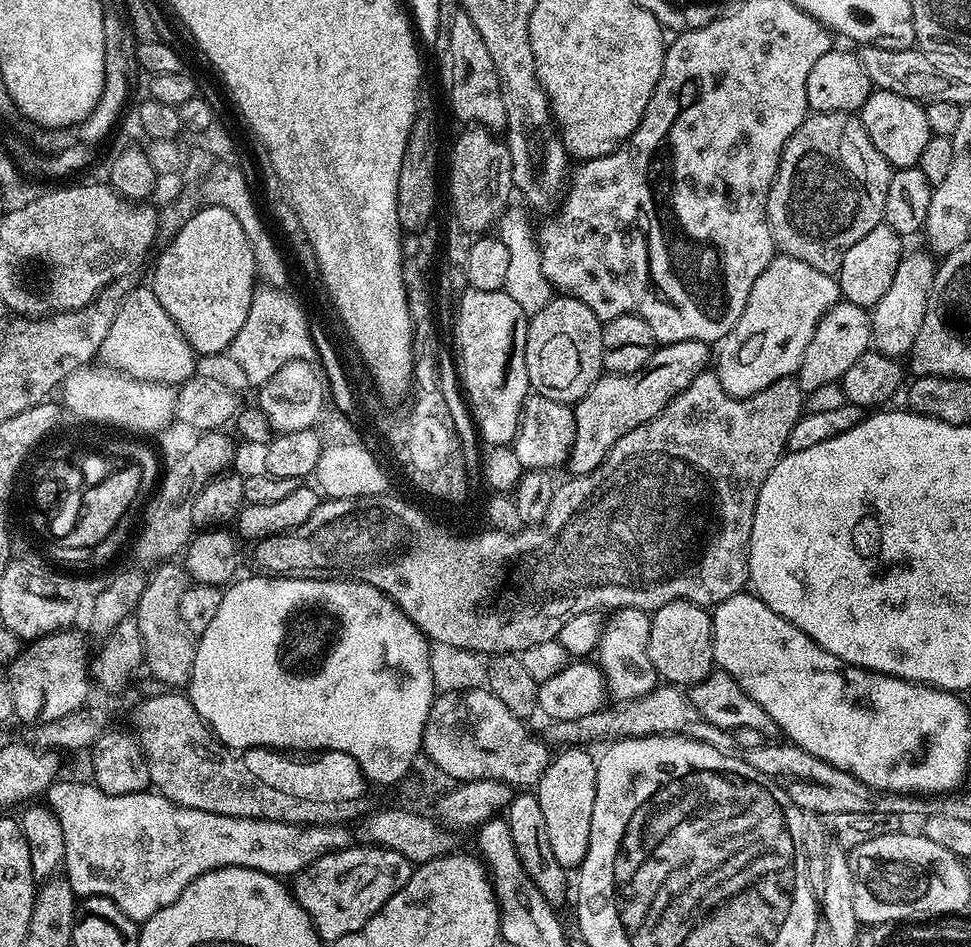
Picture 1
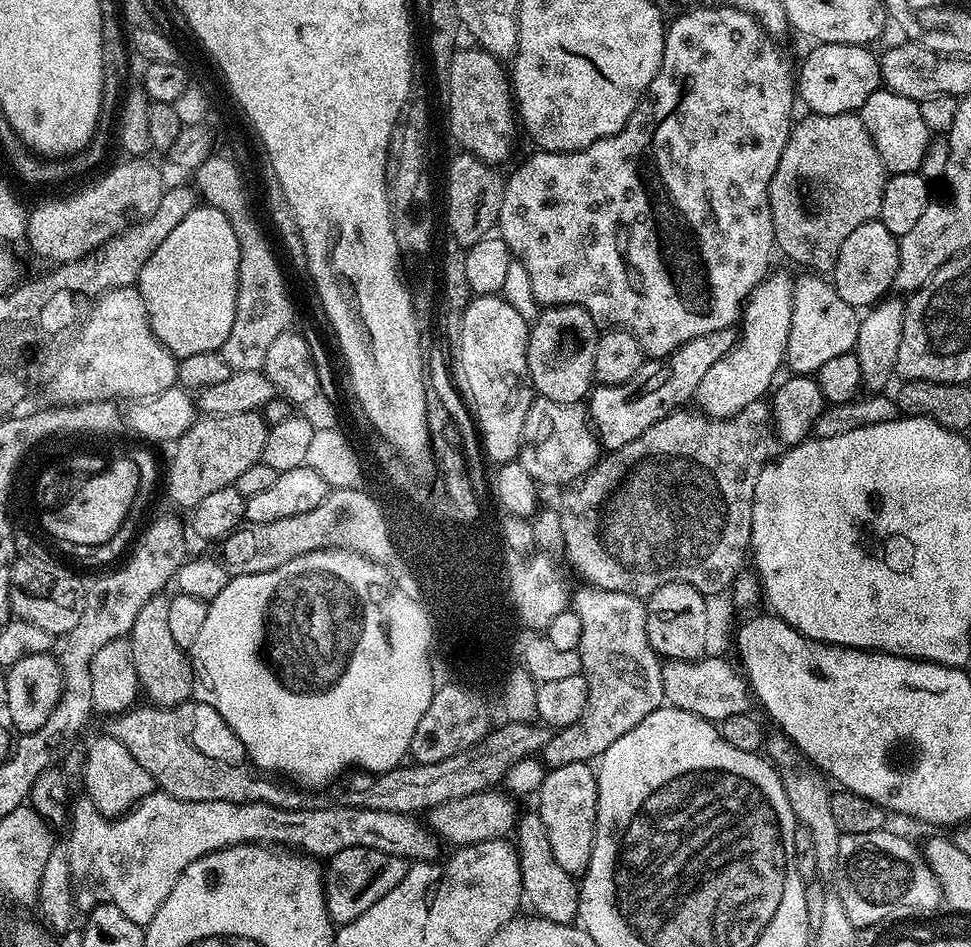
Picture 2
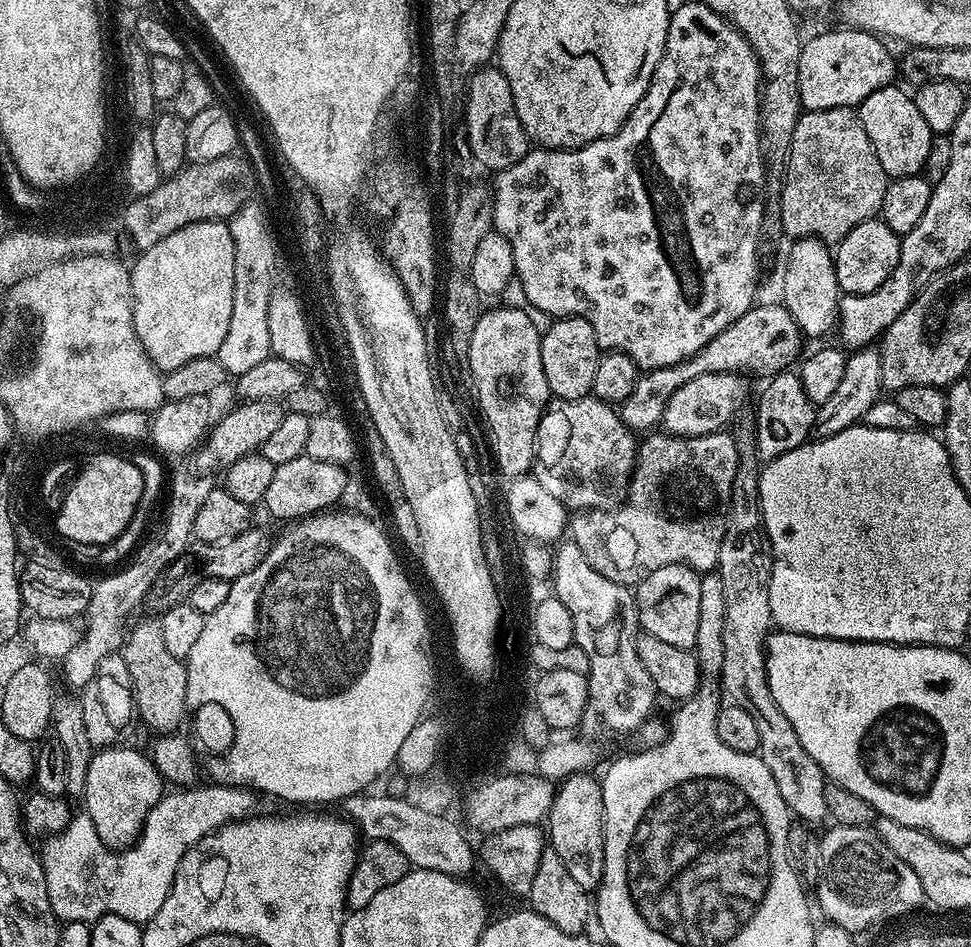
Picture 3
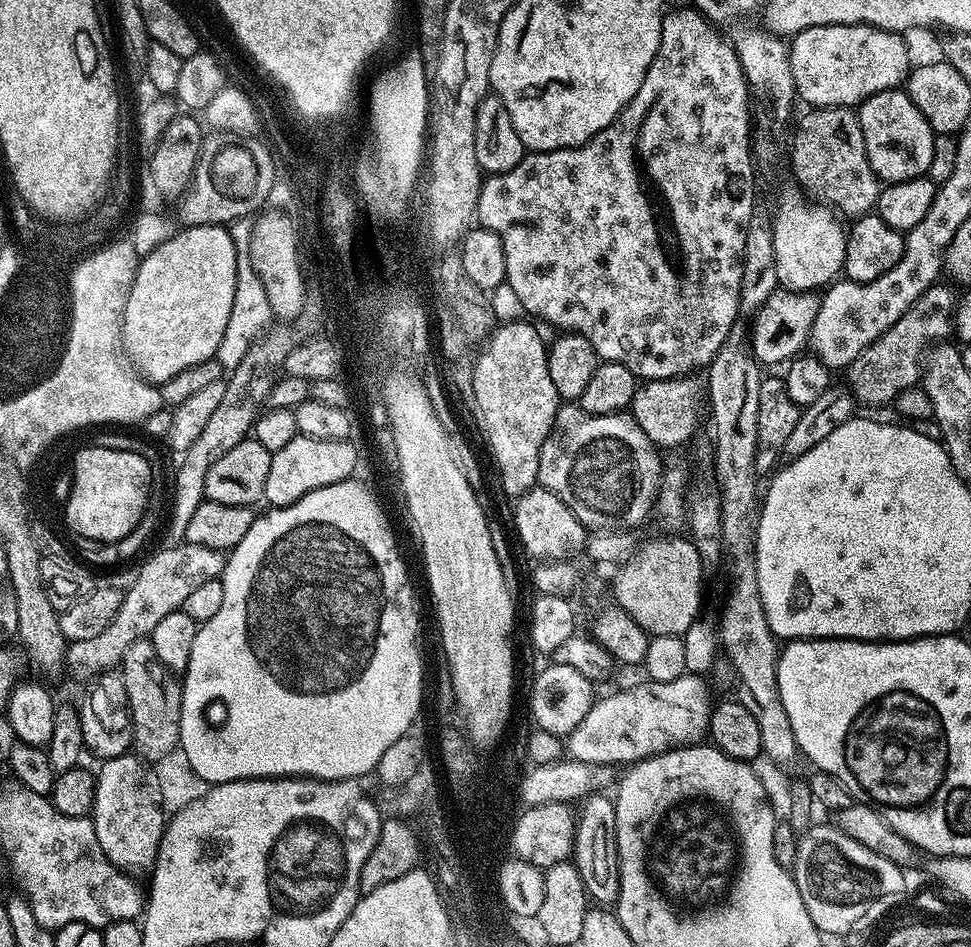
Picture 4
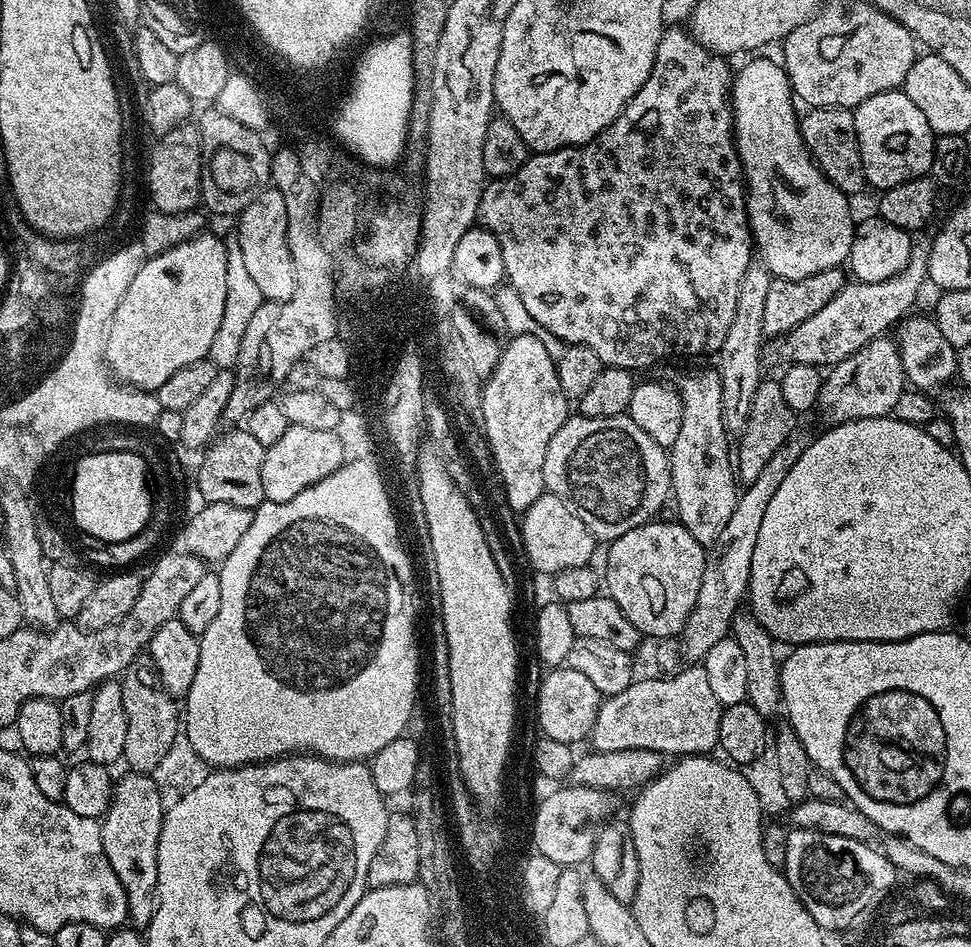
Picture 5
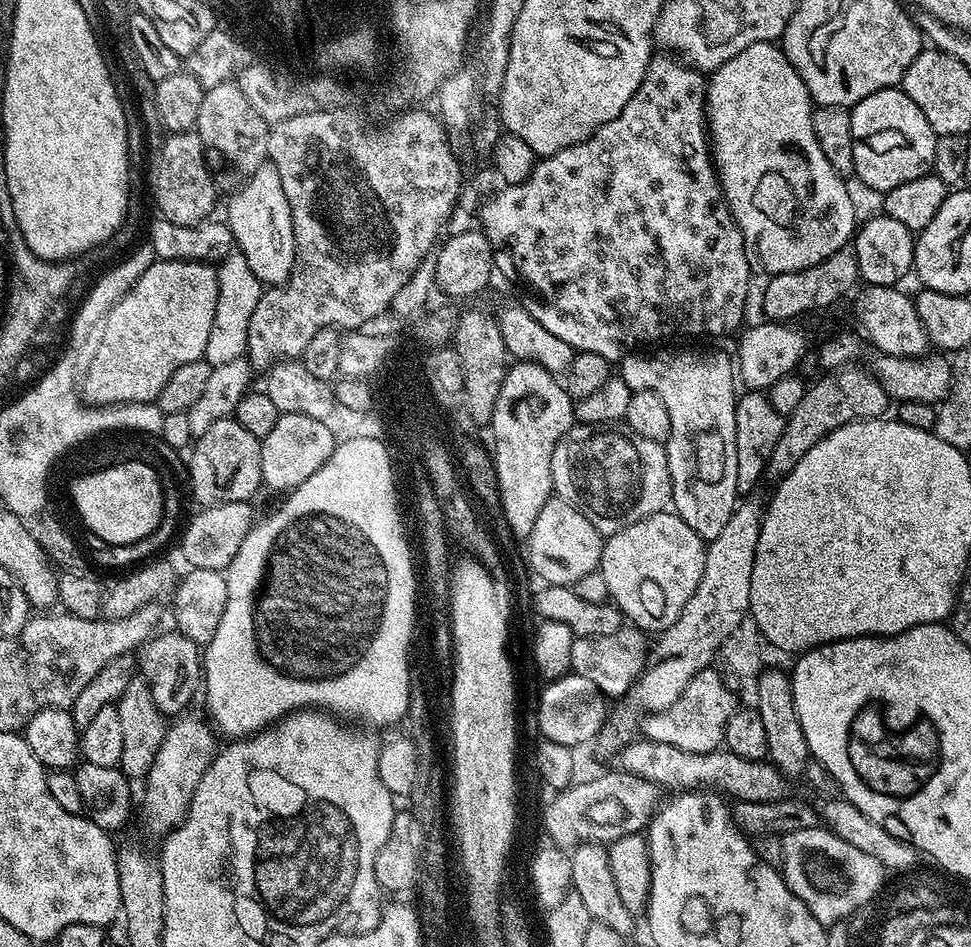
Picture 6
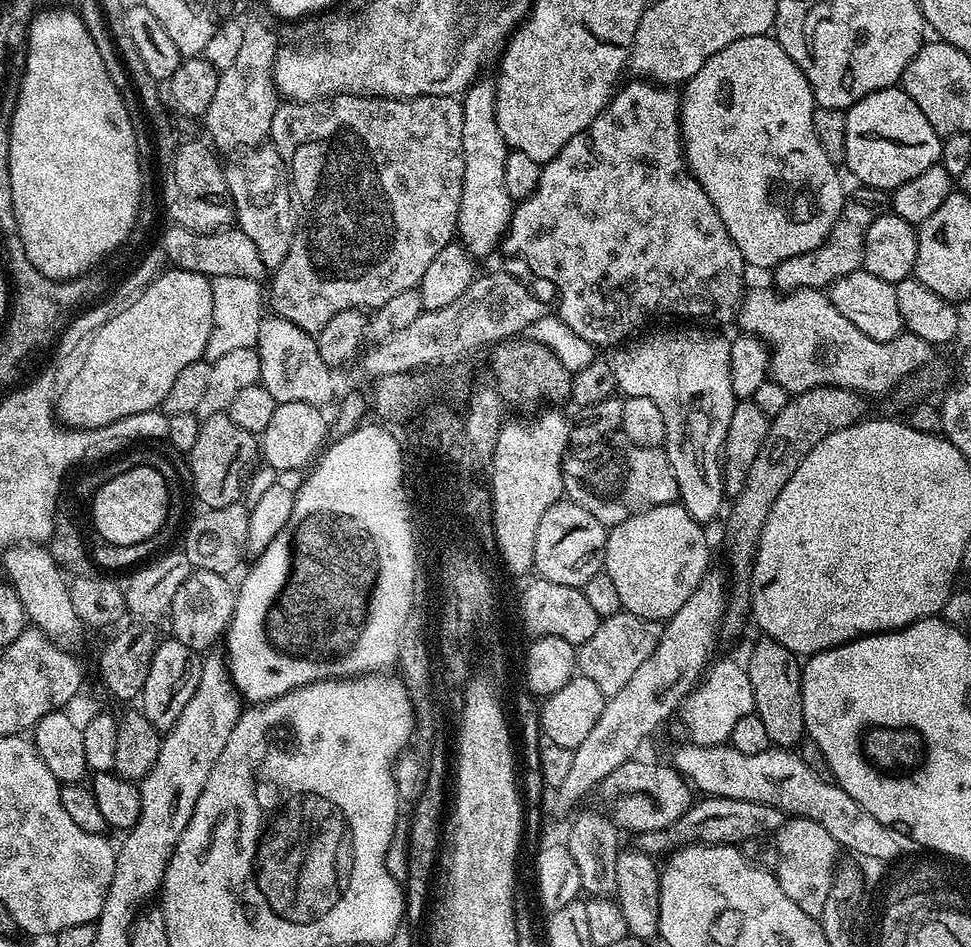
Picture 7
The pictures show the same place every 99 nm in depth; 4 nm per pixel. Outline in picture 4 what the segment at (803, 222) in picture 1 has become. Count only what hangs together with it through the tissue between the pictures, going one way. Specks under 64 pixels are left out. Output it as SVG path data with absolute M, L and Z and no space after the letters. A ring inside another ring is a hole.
M851 107L812 108L798 120L790 136L790 172L792 168L797 182L813 196L809 196L813 201L835 210L841 217L859 218L871 213L882 184L866 158L859 115Z

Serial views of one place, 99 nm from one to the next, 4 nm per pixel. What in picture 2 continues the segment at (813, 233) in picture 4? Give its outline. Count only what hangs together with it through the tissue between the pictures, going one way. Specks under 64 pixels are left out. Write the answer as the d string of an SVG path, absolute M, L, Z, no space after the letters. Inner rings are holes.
M804 274L792 286L790 334L784 351L787 371L797 376L812 376L826 362L838 358L838 354L853 351L860 321L857 309L838 298L835 284L820 274Z

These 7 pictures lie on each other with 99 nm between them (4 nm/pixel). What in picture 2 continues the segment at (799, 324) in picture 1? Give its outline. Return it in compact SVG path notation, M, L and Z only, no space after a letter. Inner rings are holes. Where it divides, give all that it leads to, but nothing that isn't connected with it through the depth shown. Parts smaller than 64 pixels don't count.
M784 272L777 276L769 275L744 301L738 321L736 344L732 351L718 358L714 367L702 377L702 382L698 382L694 404L705 416L721 420L738 414L755 400L764 400L769 395L777 379L776 371L785 363L784 351L790 334L793 283L793 277L788 277Z

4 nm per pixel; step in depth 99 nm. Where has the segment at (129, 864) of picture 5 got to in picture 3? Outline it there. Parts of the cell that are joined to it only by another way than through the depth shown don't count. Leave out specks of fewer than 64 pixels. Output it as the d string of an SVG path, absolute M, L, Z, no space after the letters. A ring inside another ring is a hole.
M113 746L93 751L92 761L86 770L83 811L94 822L98 838L107 848L123 850L135 845L144 828L150 810L166 792L166 781L151 759L132 748Z

